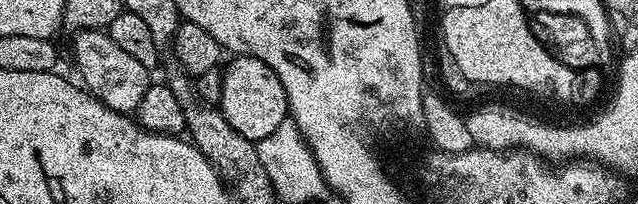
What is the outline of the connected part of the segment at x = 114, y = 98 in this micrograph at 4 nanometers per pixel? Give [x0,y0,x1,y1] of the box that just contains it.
[73,29,152,114]

